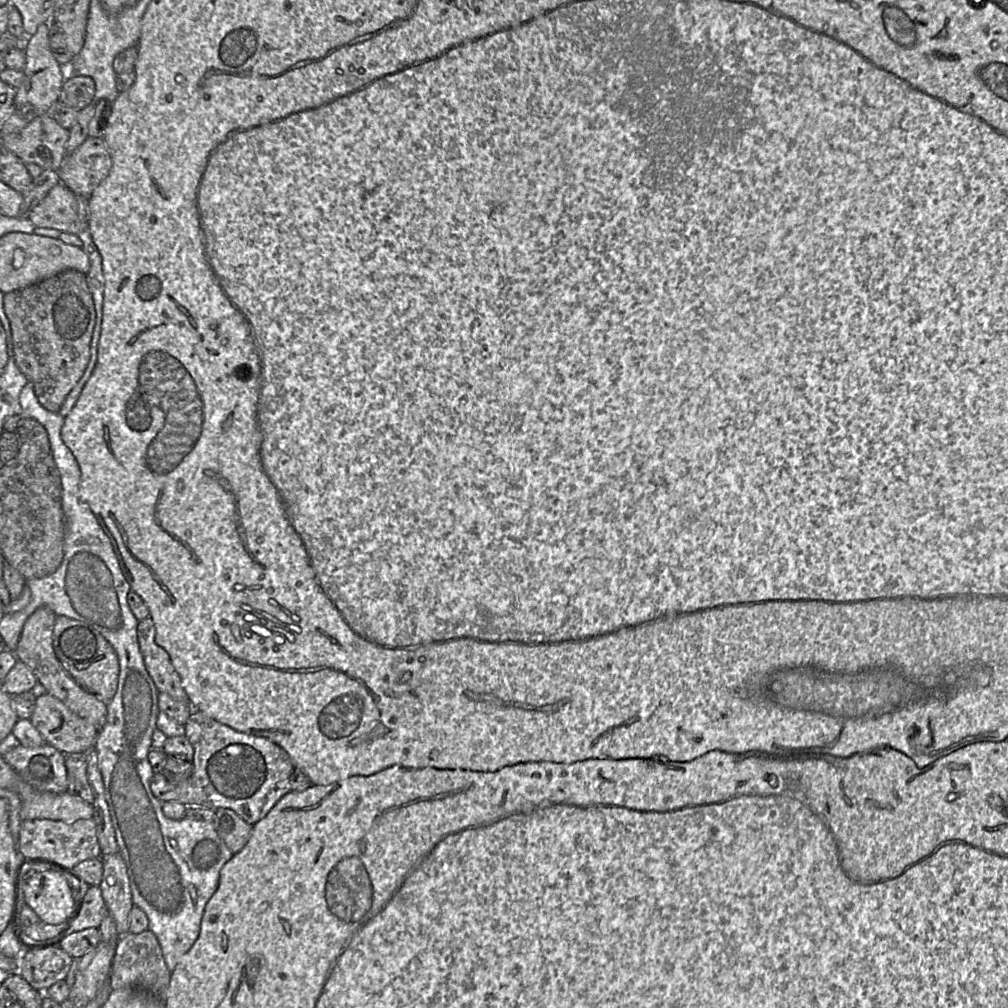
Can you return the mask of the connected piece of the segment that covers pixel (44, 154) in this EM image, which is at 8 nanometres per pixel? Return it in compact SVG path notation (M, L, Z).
M50 114L30 121L18 132L2 137L4 146L24 163L58 171L66 154L69 129L60 126Z

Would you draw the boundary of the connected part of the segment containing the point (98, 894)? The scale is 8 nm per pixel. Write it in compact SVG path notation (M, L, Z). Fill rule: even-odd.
M91 886L83 895L80 908L65 935L87 928L98 928L108 914L100 887Z

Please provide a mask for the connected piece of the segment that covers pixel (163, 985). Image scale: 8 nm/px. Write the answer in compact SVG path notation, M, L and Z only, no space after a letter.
M145 930L137 934L120 935L109 974L109 984L112 990L132 987L148 992L164 1001L170 977L171 972L165 962L161 946L152 931Z

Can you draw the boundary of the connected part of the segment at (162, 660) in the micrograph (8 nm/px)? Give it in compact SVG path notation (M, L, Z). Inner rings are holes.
M151 617L139 621L137 636L145 667L159 692L167 693L177 701L189 703L169 654L155 641L156 630Z

